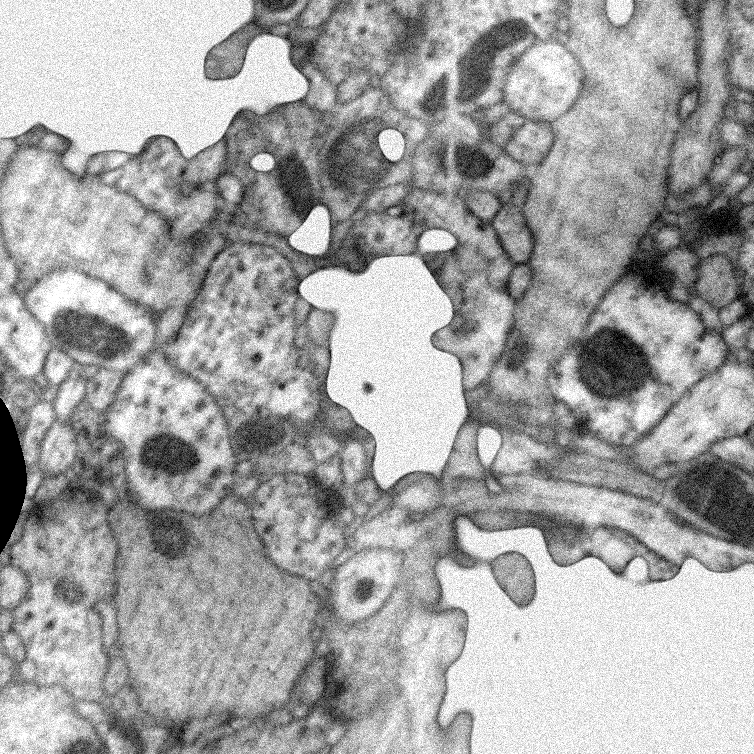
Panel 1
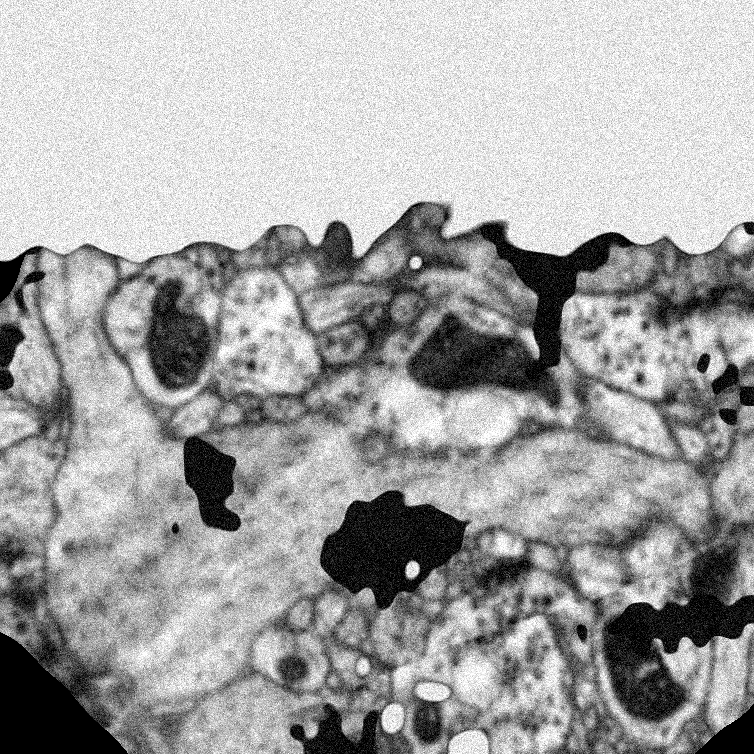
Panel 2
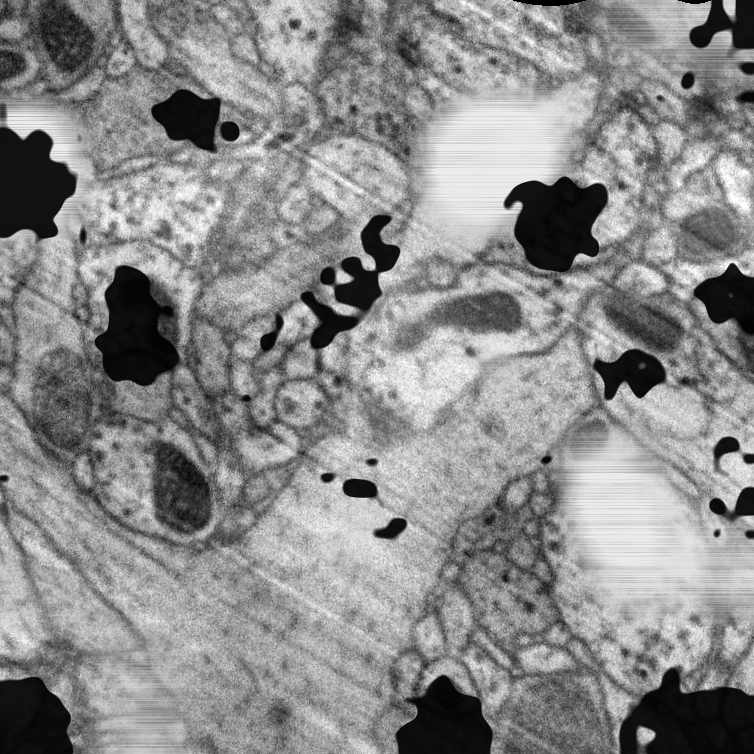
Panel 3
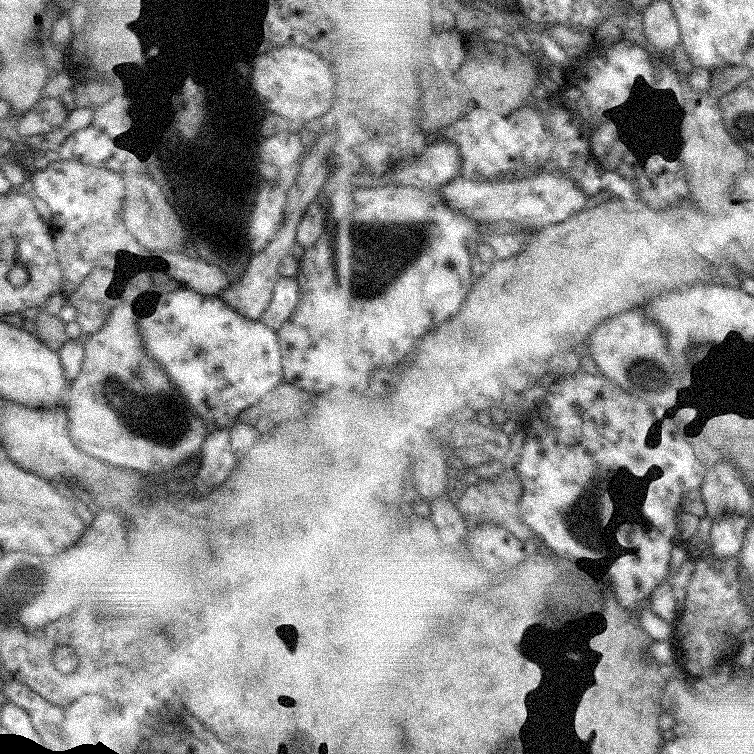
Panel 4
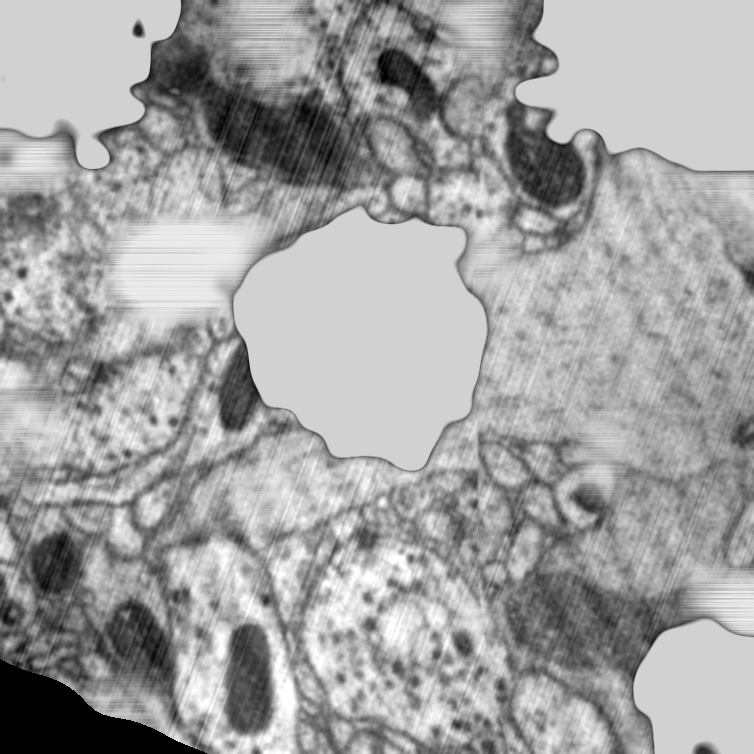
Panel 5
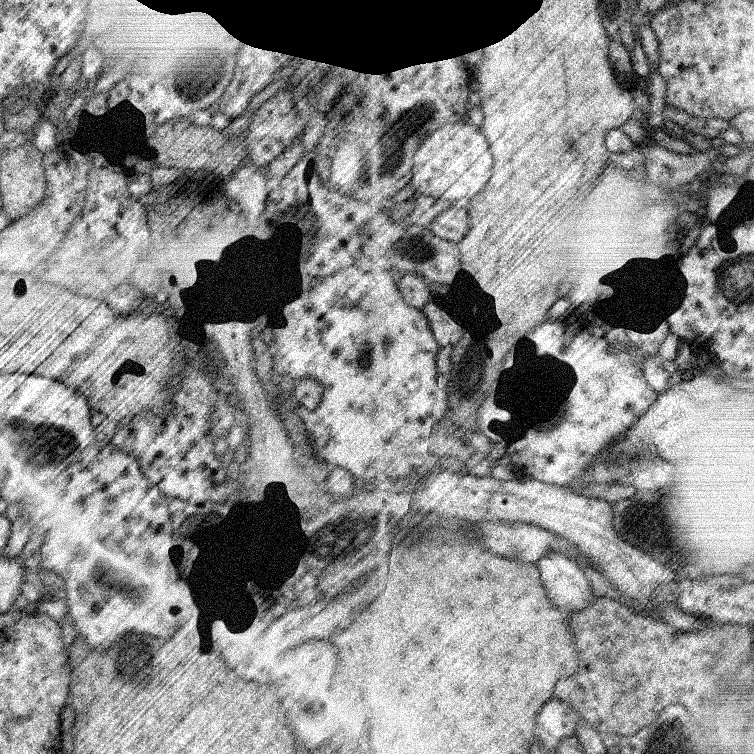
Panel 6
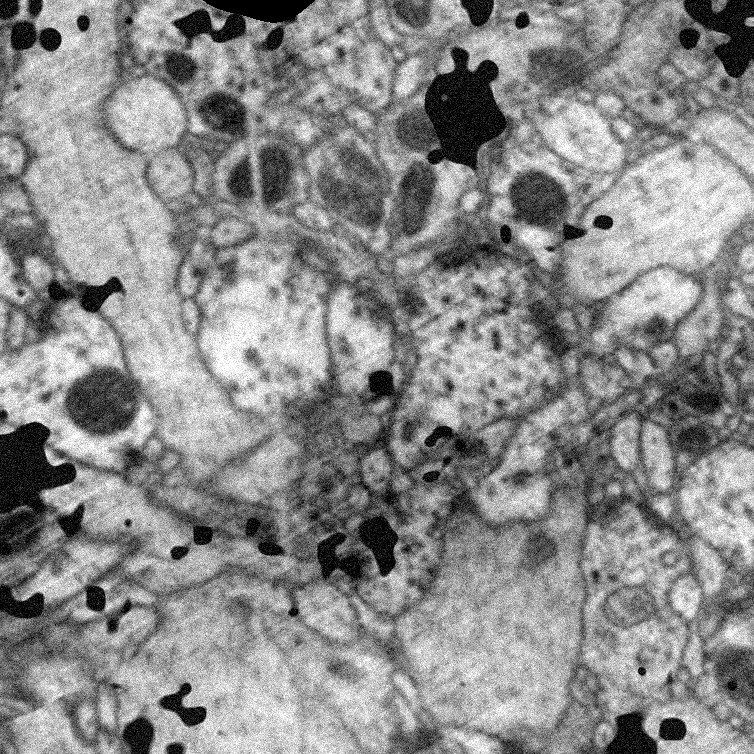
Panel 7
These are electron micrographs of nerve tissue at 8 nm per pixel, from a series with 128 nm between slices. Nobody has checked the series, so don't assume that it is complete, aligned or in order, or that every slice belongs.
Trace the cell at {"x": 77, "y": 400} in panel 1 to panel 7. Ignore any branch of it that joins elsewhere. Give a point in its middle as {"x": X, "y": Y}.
{"x": 638, "y": 366}

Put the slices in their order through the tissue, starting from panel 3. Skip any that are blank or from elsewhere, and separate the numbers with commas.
3, 5, 2, 4, 6, 1, 7

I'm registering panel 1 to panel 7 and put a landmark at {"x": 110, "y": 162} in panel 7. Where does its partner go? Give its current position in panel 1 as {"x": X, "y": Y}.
{"x": 595, "y": 126}

